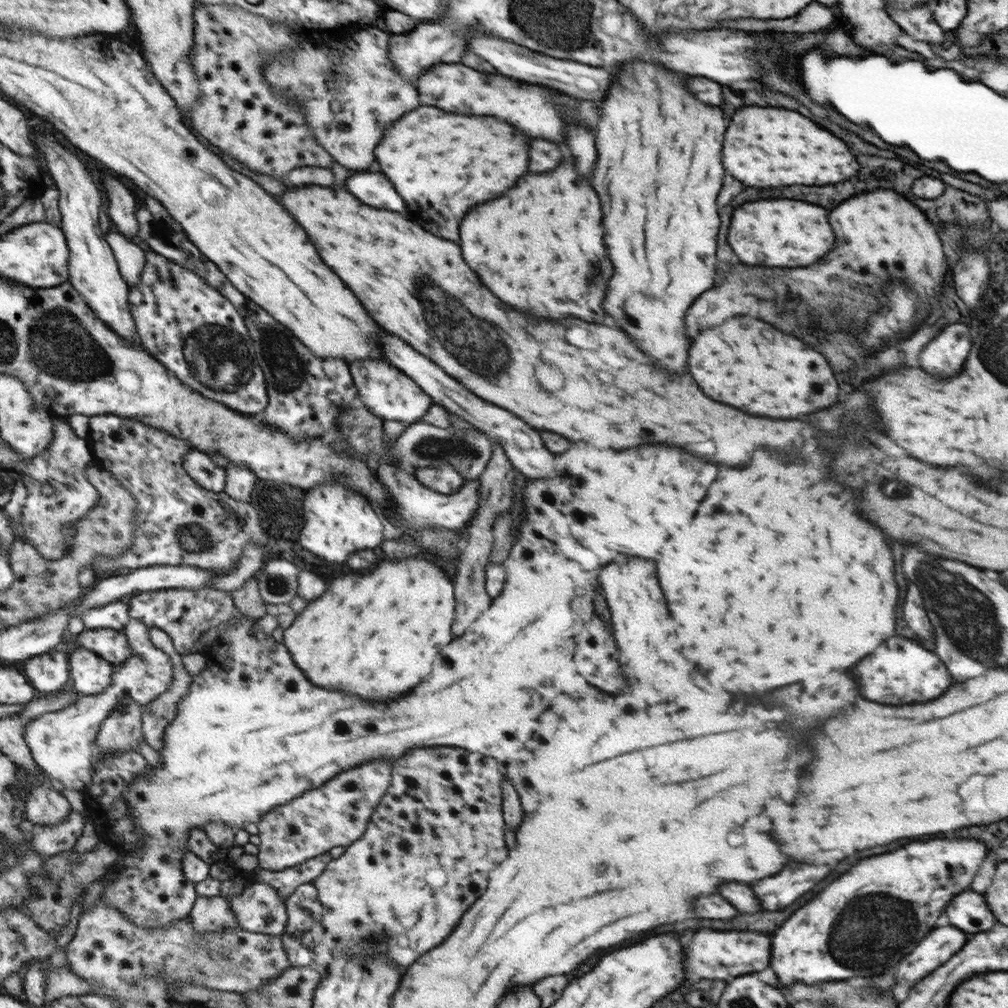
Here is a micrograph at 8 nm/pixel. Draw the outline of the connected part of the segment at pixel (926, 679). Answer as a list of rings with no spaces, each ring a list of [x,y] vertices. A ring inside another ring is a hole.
[[[894,636],[894,640],[886,640],[886,644],[878,648],[874,656],[866,656],[866,660],[856,664],[852,672],[858,672],[858,680],[862,680],[862,692],[866,692],[866,698],[880,704],[926,702],[944,694],[952,684],[942,660],[934,652],[898,636]]]

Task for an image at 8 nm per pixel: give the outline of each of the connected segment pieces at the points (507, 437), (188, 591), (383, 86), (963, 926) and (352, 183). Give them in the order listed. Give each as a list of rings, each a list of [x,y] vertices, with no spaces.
[[[384,334],[384,338],[380,338],[380,340],[386,344],[385,358],[390,364],[417,381],[417,384],[426,393],[429,393],[434,403],[443,406],[449,414],[455,414],[460,416],[462,420],[469,421],[470,425],[474,425],[480,433],[490,438],[495,446],[504,448],[508,461],[528,479],[548,479],[553,474],[554,454],[550,454],[544,448],[542,438],[538,436],[536,430],[530,428],[528,422],[470,392],[454,377],[451,377],[441,365],[431,361],[429,357],[418,352],[412,345],[406,344],[406,341],[402,340],[401,337],[396,338],[392,334]]]
[[[170,588],[137,593],[130,602],[132,618],[145,621],[150,628],[165,630],[175,642],[180,654],[192,654],[198,640],[210,630],[235,618],[238,610],[229,591],[212,588]]]
[[[369,26],[349,38],[337,37],[330,43],[319,40],[312,42],[316,39],[310,38],[310,42],[298,47],[292,55],[278,55],[265,68],[265,75],[268,76],[269,83],[273,84],[273,89],[278,93],[292,95],[297,104],[302,104],[306,118],[313,125],[320,143],[325,145],[335,160],[352,170],[368,170],[376,162],[374,148],[380,142],[384,128],[420,104],[416,88],[398,72],[397,65],[390,60],[391,39],[392,35],[381,26]]]
[[[962,892],[962,896],[958,896],[950,908],[946,908],[946,914],[952,926],[970,934],[986,932],[996,924],[996,918],[984,902],[984,896],[976,892]]]
[[[354,172],[348,180],[350,192],[358,196],[364,204],[370,204],[372,208],[386,208],[392,212],[404,212],[406,204],[400,198],[400,194],[394,190],[394,186],[388,182],[384,174],[370,174],[370,172]]]

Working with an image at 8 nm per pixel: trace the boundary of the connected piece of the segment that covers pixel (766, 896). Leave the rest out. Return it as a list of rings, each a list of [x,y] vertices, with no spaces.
[[[794,864],[788,870],[782,870],[778,876],[758,880],[752,884],[752,890],[766,910],[780,910],[790,902],[796,902],[810,890],[826,880],[830,866],[812,866],[812,864]]]

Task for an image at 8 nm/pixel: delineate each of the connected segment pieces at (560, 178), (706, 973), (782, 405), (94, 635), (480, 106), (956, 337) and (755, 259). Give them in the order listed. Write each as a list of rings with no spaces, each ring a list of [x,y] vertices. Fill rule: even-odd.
[[[564,156],[562,164],[558,168],[554,168],[552,172],[526,176],[526,180],[522,180],[522,184],[518,184],[518,188],[514,188],[514,192],[510,192],[510,196],[502,196],[502,200],[490,200],[490,204],[480,204],[478,208],[474,208],[474,212],[470,212],[470,216],[466,216],[466,224],[462,224],[462,242],[460,244],[462,244],[462,252],[466,252],[466,260],[470,260],[470,268],[474,268],[474,272],[478,272],[478,276],[482,276],[482,284],[486,284],[500,300],[506,300],[506,304],[510,304],[518,312],[534,314],[540,318],[552,318],[552,320],[580,318],[584,322],[592,322],[592,318],[594,318],[594,322],[602,324],[604,322],[602,300],[606,296],[608,280],[612,278],[612,264],[606,256],[606,248],[604,248],[604,240],[602,240],[604,228],[600,226],[602,224],[600,220],[602,220],[602,212],[600,212],[598,194],[594,192],[594,188],[590,186],[590,182],[586,178],[580,178],[574,158]]]
[[[700,928],[686,942],[686,972],[690,978],[702,980],[726,980],[744,976],[750,972],[760,972],[770,966],[772,942],[768,936],[760,932],[714,932],[708,928]]]
[[[748,316],[730,318],[720,326],[708,328],[702,336],[696,336],[690,348],[690,374],[706,392],[710,392],[710,396],[714,396],[714,400],[730,404],[746,414],[768,418],[798,418],[816,408],[830,406],[838,394],[838,384],[824,356],[806,348],[798,338],[782,334],[774,326]]]
[[[87,628],[78,639],[83,648],[98,653],[114,665],[123,666],[133,653],[130,639],[124,630]]]
[[[438,64],[438,68],[432,68],[430,72],[426,72],[426,76],[422,76],[422,84],[418,84],[418,88],[422,88],[422,104],[446,108],[446,112],[454,114],[494,116],[498,120],[514,124],[514,128],[526,132],[528,136],[552,142],[564,142],[566,138],[566,122],[556,110],[558,104],[566,106],[574,118],[590,124],[590,128],[596,128],[602,112],[600,106],[594,106],[588,100],[574,100],[562,92],[538,84],[526,84],[522,80],[512,80],[502,74],[476,72],[464,64]]]
[[[952,324],[920,352],[920,366],[932,376],[956,376],[962,370],[970,348],[970,326]]]
[[[786,198],[760,200],[734,210],[728,244],[746,264],[796,268],[820,260],[832,248],[834,232],[828,226],[828,212],[822,206]]]

